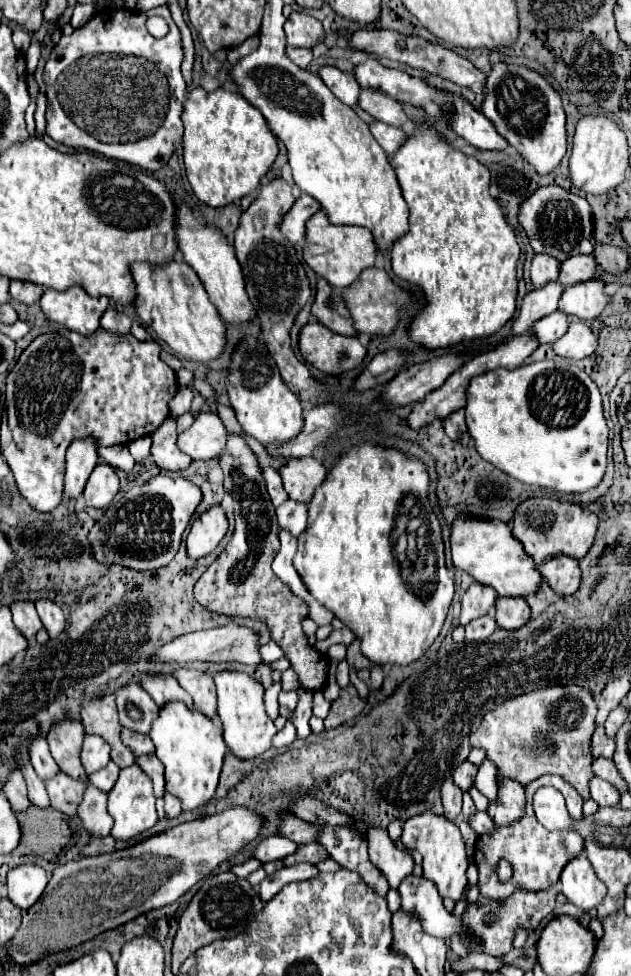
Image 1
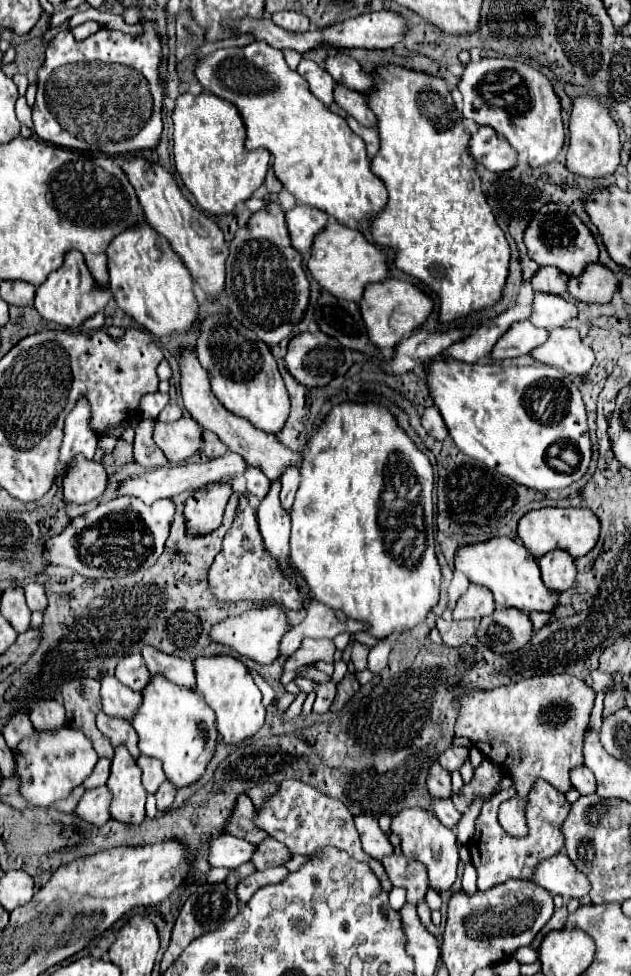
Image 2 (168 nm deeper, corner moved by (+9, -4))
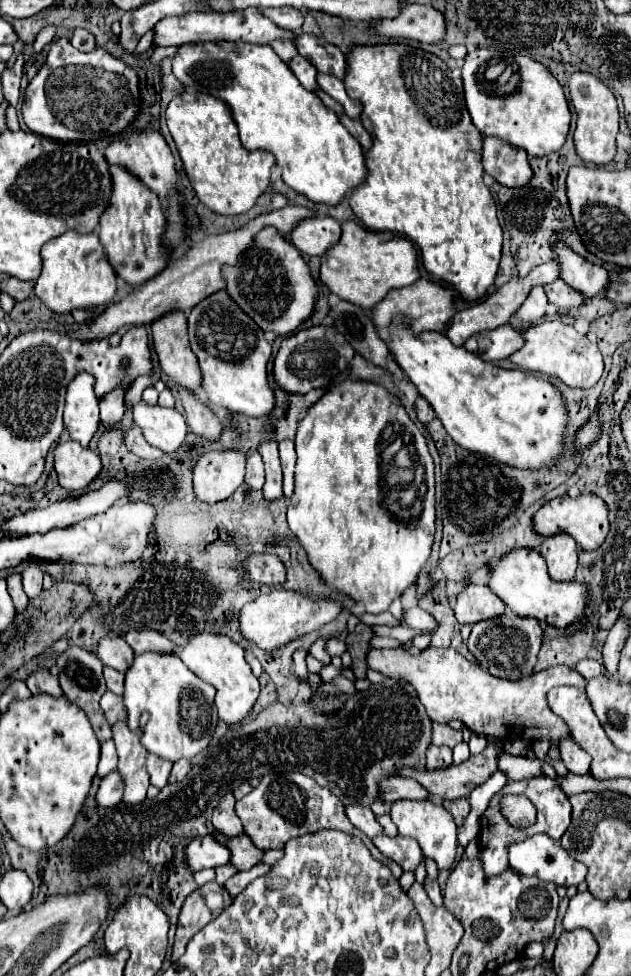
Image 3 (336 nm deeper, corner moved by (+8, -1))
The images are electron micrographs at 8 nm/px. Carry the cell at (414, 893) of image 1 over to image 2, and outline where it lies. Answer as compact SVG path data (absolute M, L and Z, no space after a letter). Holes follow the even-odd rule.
M395 852L383 858L383 866L393 886L401 886L407 890L407 902L419 904L425 898L427 870L421 862L411 862L411 858L403 858L401 852Z

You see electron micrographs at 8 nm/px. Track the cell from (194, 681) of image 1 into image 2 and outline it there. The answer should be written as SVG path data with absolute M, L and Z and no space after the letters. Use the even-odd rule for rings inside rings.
M145 646L141 650L143 660L149 668L151 674L163 674L175 684L195 688L195 674L193 674L193 664L189 660L183 660L179 656L171 656L159 650L153 650L153 646Z

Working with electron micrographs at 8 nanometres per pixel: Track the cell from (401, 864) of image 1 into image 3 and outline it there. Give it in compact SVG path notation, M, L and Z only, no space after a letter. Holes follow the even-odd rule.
M352 805L352 807L346 807L346 815L348 819L362 831L368 835L368 839L374 839L378 835L384 833L382 825L376 821L376 815L372 813L370 807L360 807L360 805Z

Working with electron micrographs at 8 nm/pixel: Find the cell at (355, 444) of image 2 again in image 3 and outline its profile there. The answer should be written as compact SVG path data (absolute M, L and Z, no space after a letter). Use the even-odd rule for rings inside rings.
M344 379L340 383L332 383L324 391L324 395L310 407L308 415L298 423L298 433L296 433L294 443L296 443L298 463L296 463L296 489L290 499L290 505L288 505L290 531L296 535L296 539L300 541L302 549L308 555L310 565L320 573L320 579L324 581L326 587L330 587L330 591L342 593L342 595L350 597L354 603L362 603L364 609L372 615L388 611L390 603L396 597L400 597L410 585L416 585L418 575L424 569L424 565L430 557L430 551L432 551L432 543L434 543L434 463L428 453L426 439L422 437L418 427L412 423L412 419L404 411L398 397L394 397L392 393L388 393L384 387L380 387L376 383ZM388 445L402 447L402 449L398 453L394 453L392 459L386 459L386 455L382 455L384 451L370 449L370 447L388 447Z

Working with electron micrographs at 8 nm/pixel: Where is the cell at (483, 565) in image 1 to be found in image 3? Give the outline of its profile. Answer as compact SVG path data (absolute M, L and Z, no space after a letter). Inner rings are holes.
M518 547L500 555L498 561L488 563L488 573L490 573L488 587L496 595L500 595L500 599L514 615L534 617L554 627L566 627L584 615L584 605L586 605L584 585L578 581L568 581L568 583L552 581L546 573L546 563L542 555L528 547Z

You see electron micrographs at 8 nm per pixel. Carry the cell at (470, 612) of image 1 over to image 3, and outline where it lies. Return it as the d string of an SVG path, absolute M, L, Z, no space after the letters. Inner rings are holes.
M466 585L454 605L454 615L460 623L476 623L506 613L504 603L490 591L488 585Z

